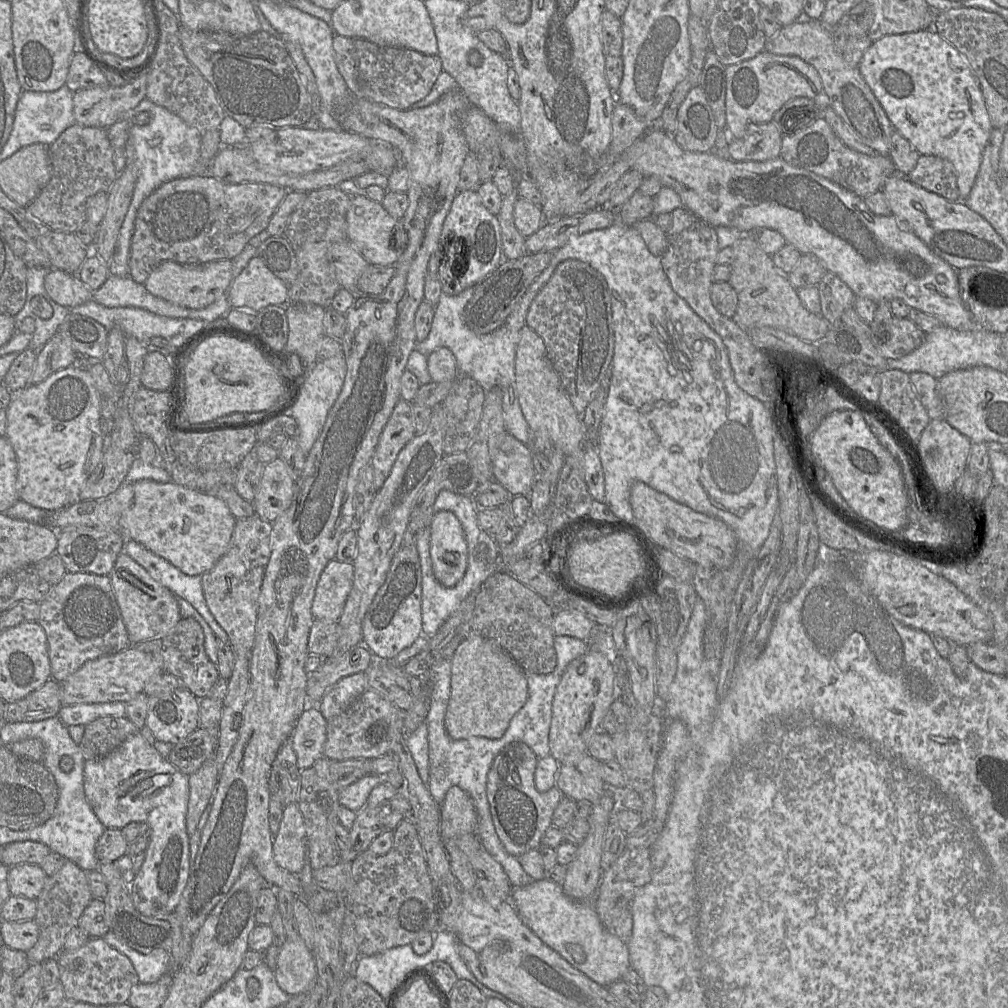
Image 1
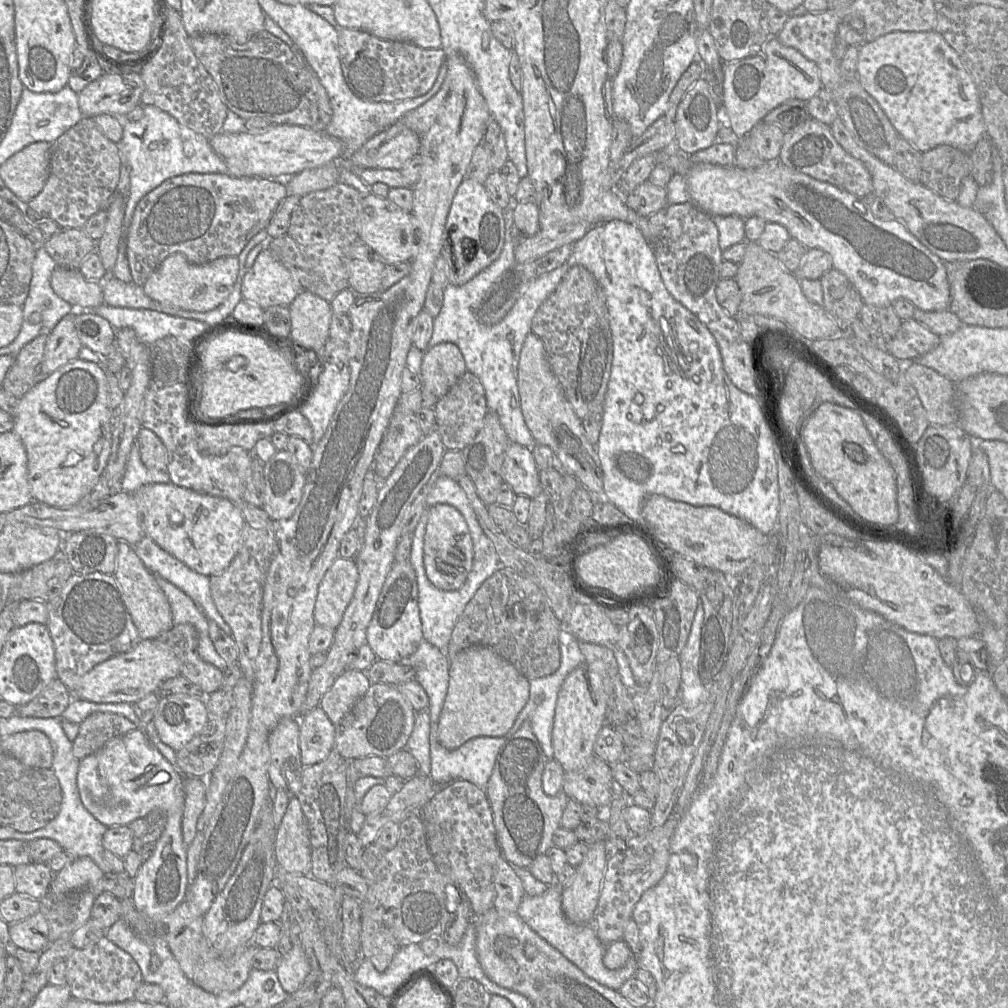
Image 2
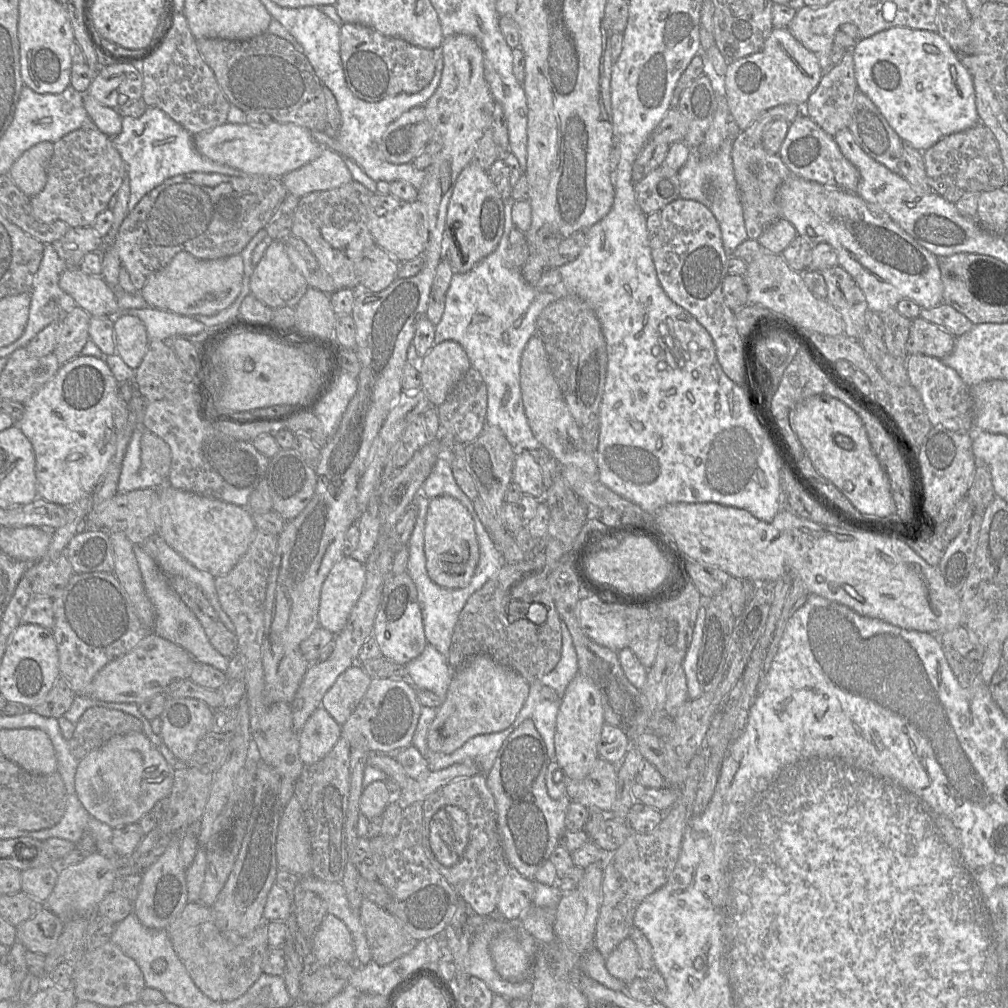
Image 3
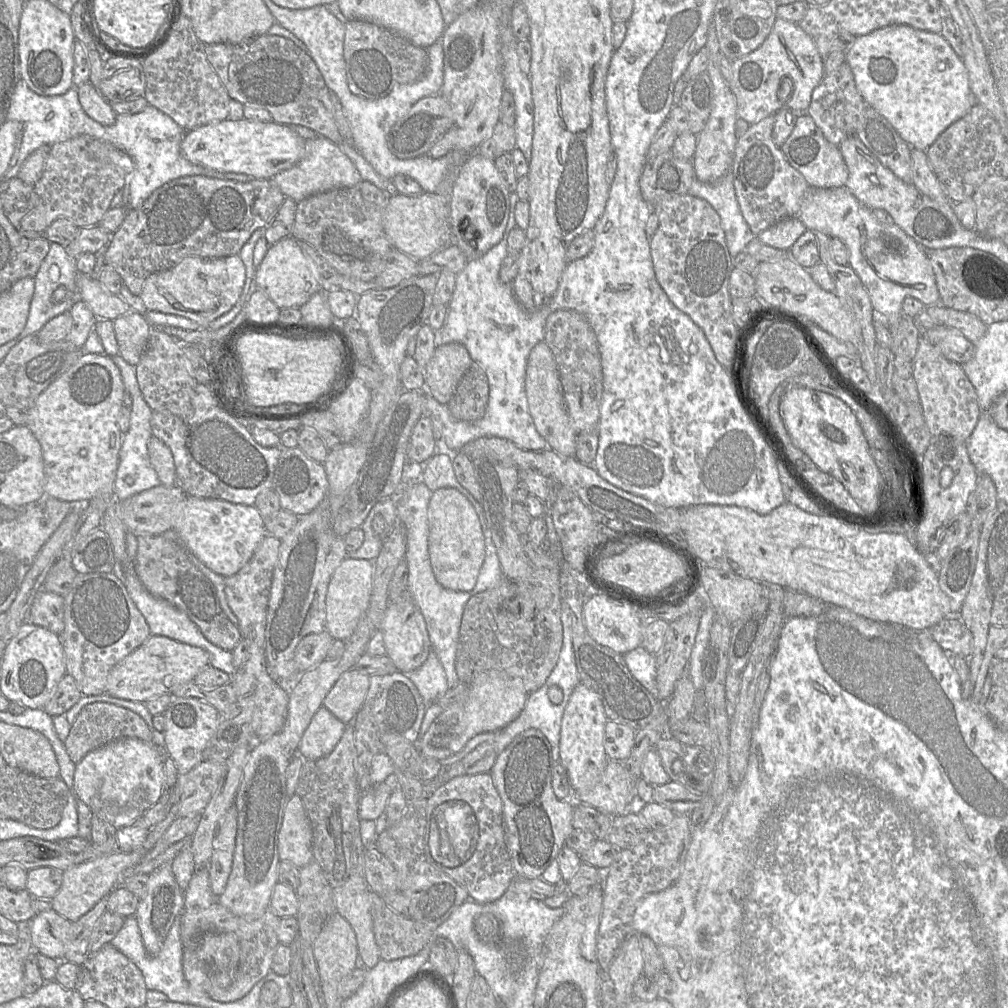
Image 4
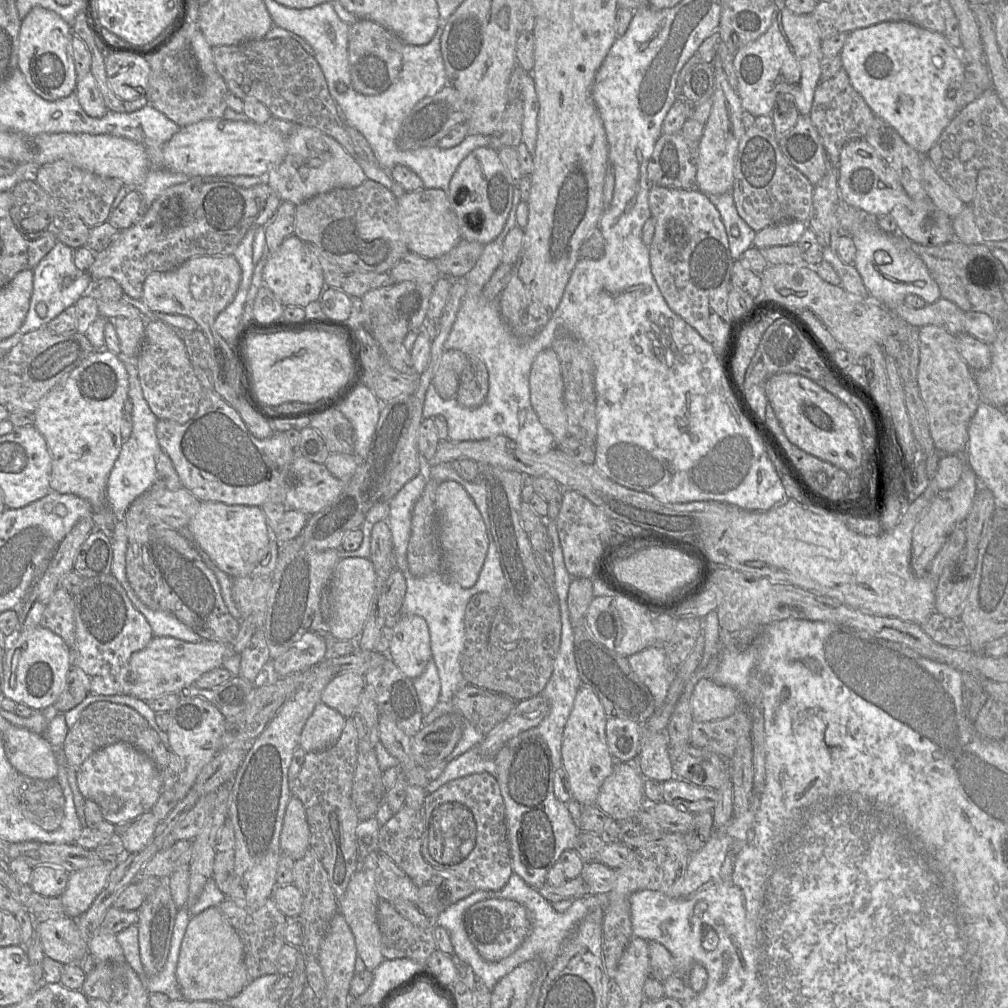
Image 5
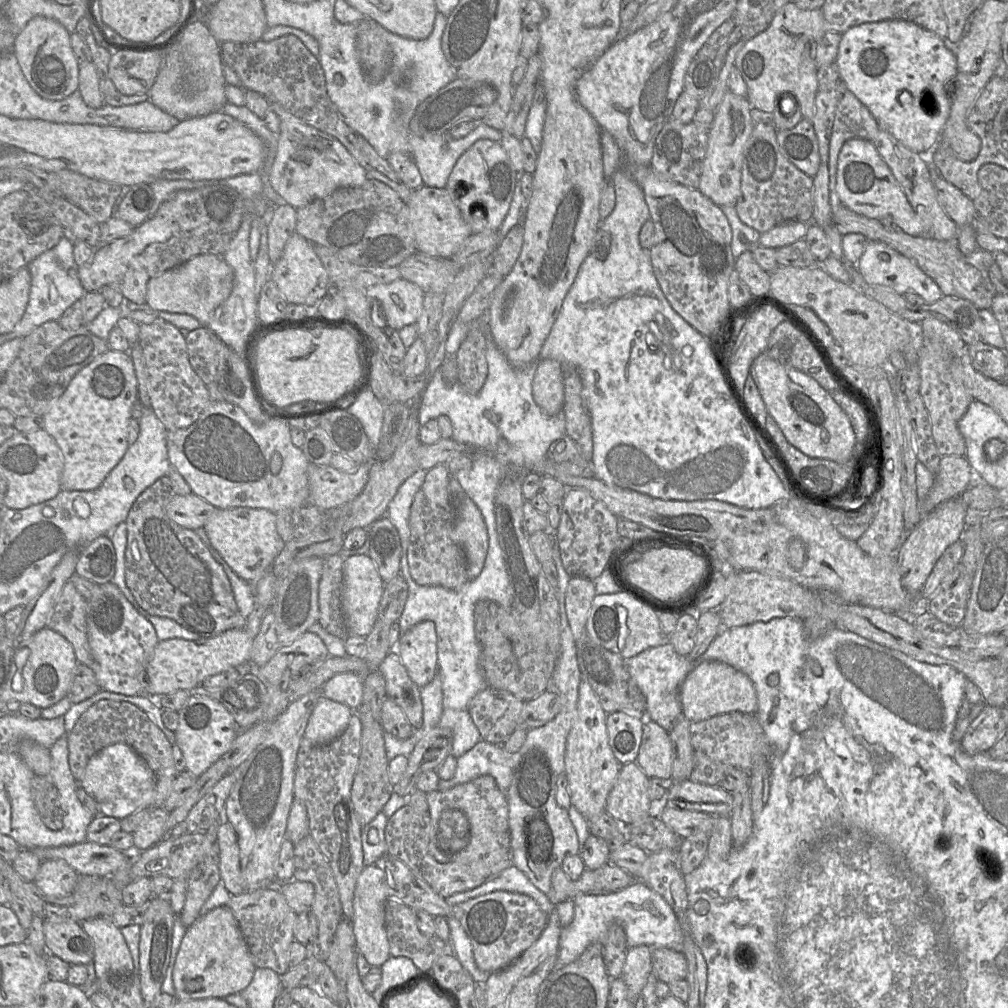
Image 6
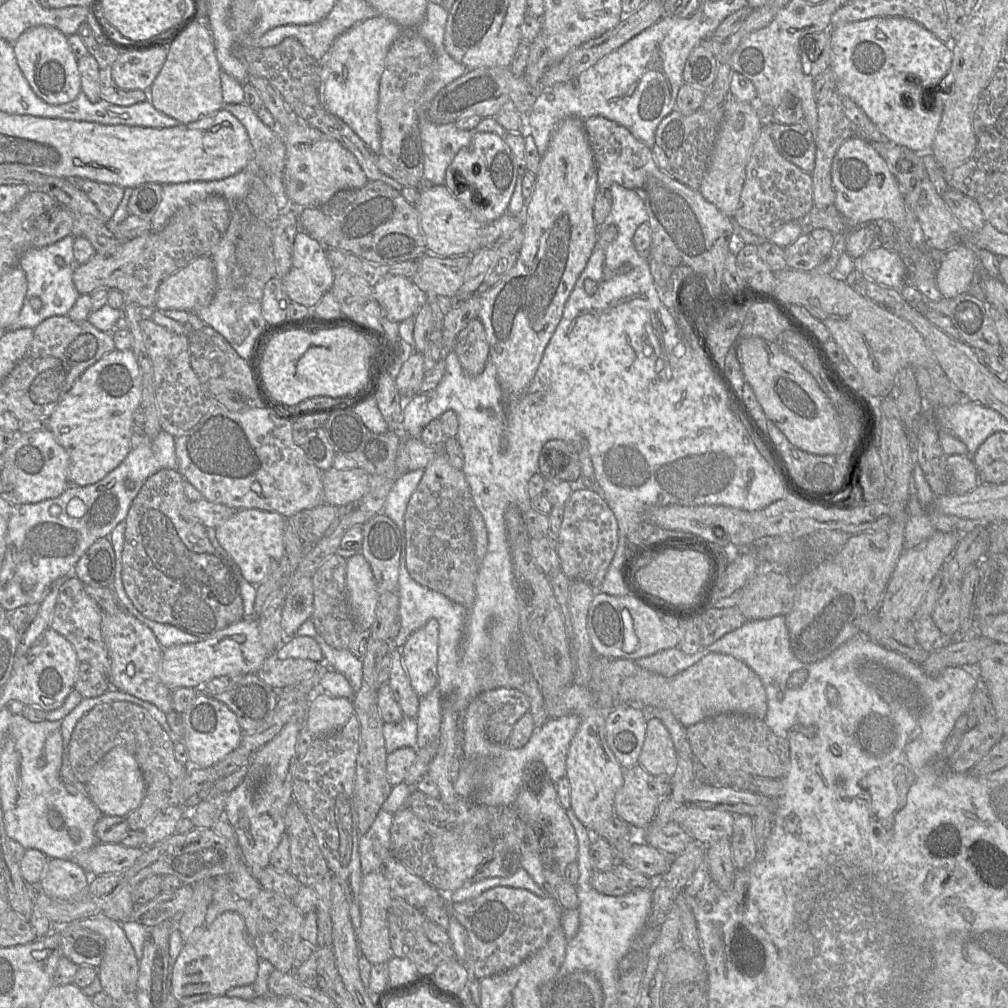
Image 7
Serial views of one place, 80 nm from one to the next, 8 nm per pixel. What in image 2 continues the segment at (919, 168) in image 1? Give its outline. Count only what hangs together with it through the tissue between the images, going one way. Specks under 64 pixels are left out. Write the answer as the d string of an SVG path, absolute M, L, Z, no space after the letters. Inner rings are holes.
M984 136L970 152L964 152L947 144L939 145L923 152L920 183L947 200L957 201L961 192L961 182L965 177L973 177L980 187L991 182L993 175L993 151L993 143L987 136Z

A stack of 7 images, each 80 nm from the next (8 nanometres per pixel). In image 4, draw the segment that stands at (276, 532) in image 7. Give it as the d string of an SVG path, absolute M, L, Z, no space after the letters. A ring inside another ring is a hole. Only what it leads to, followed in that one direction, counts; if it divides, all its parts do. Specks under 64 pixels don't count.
M190 495L173 505L171 529L177 532L181 545L191 556L223 577L236 574L249 561L267 534L264 518L254 505Z

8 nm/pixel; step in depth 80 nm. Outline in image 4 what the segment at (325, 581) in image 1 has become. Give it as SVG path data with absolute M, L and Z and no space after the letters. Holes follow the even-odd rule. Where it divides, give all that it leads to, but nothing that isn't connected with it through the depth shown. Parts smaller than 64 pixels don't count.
M344 558L335 569L325 598L325 630L333 639L346 641L366 613L371 598L373 573L373 561L366 559Z

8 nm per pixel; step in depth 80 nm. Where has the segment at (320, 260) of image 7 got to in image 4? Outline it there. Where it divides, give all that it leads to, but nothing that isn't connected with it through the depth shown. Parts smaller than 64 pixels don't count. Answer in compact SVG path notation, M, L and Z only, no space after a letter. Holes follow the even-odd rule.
M292 236L269 246L256 269L254 282L257 289L263 291L280 309L300 308L313 294L321 291L315 266Z

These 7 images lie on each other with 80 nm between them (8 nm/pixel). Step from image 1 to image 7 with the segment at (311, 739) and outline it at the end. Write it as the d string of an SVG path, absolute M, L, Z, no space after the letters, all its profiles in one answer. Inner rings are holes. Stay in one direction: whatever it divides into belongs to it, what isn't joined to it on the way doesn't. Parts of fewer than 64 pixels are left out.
M315 686L308 695L310 704L304 725L314 737L340 729L354 714L351 699L331 696L321 686Z

